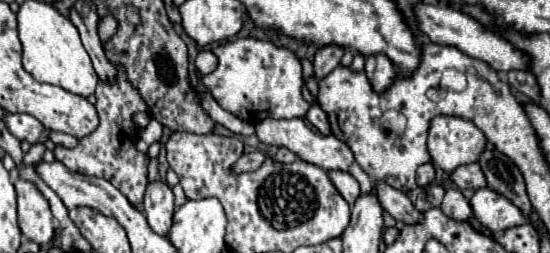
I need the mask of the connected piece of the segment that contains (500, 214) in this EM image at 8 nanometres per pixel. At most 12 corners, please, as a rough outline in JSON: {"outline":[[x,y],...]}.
{"outline":[[484,187],[470,207],[494,233],[526,223],[506,197]]}

